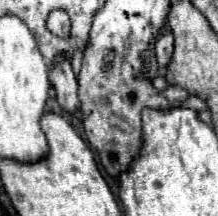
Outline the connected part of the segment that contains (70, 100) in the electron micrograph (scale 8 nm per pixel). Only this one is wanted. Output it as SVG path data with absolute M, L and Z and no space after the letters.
M58 58L54 70L50 72L50 82L56 88L58 94L58 104L62 106L62 110L66 112L74 112L80 108L80 100L78 100L78 80L72 72L70 60L66 58Z

